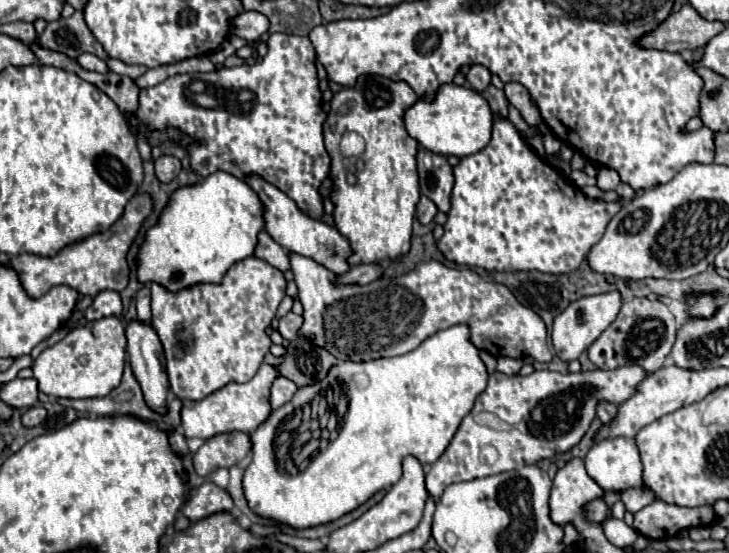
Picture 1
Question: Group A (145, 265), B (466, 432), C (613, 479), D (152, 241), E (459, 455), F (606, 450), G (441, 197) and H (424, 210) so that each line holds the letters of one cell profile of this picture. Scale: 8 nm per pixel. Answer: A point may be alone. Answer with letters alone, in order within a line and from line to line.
A D
B E
C F
G
H

